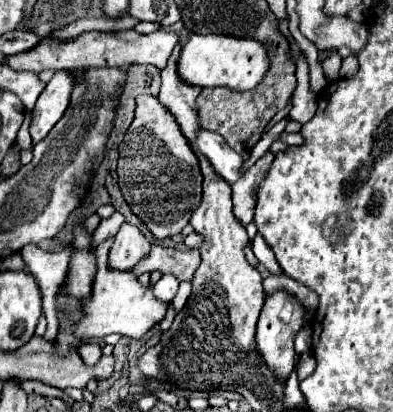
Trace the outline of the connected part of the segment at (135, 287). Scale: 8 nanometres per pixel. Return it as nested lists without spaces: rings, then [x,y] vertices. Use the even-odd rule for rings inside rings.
[[[114,237],[107,238],[97,246],[97,276],[93,284],[91,300],[83,308],[83,318],[75,324],[75,334],[83,340],[89,338],[103,338],[107,334],[121,334],[133,340],[143,338],[155,324],[159,324],[165,318],[165,312],[169,308],[167,302],[161,302],[155,298],[151,286],[143,286],[133,274],[127,272],[111,272],[108,268],[109,251],[114,242]]]

